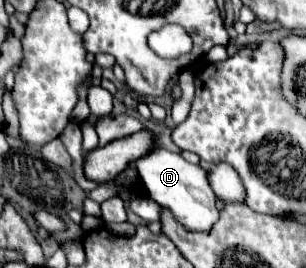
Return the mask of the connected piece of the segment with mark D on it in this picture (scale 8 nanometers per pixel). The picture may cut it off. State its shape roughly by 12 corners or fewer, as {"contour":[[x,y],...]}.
{"contour":[[155,147],[137,169],[147,195],[187,229],[219,219],[201,165]]}

